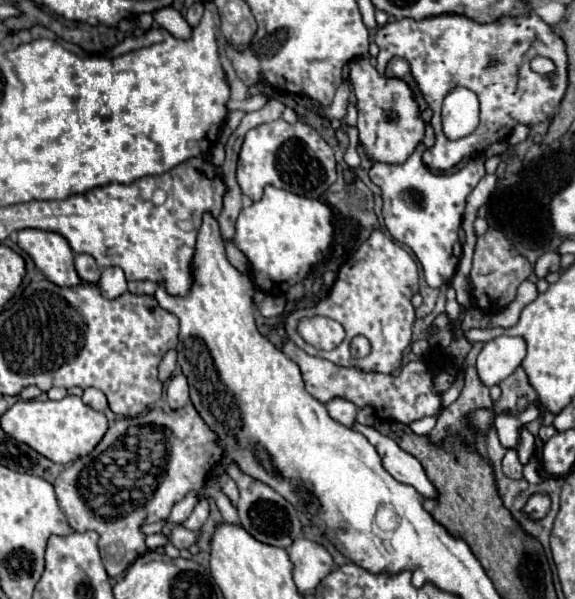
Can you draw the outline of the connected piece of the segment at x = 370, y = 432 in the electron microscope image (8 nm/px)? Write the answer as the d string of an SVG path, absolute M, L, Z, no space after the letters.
M354 425L356 431L360 431L378 451L378 455L382 457L382 463L386 467L386 471L398 479L400 483L412 485L424 499L436 499L436 487L430 483L430 479L426 477L420 461L416 457L412 457L410 453L406 453L404 449L400 449L400 445L392 439L386 437L382 433L378 433L374 427L368 425Z

